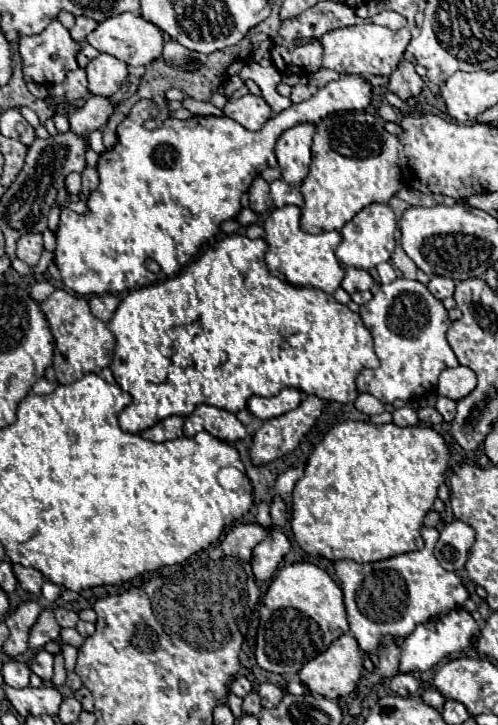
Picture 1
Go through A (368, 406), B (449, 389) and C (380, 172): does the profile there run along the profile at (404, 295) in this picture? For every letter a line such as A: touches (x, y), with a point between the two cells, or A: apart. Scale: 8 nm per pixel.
A: touches (375, 397)
B: touches (439, 375)
C: apart

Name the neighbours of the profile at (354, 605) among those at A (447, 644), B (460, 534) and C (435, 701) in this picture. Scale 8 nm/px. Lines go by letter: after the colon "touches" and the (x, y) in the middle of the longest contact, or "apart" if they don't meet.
A: touches (429, 620)
B: touches (437, 559)
C: apart

